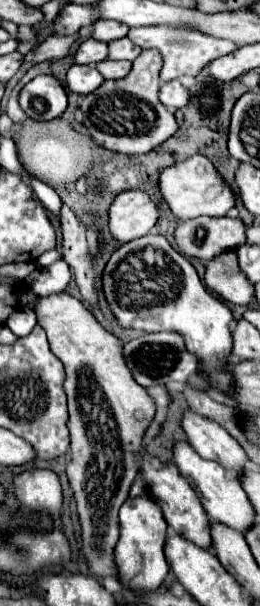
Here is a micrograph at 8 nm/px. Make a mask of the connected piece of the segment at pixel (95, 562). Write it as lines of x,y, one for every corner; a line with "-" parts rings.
66,292
38,296
34,312
38,324
48,334
50,350
66,368
64,392
70,412
70,460
66,476
82,526
82,552
92,574
118,578
114,562
114,546
120,536
118,510
140,474
136,454
144,452
144,434
154,420
156,406
146,388
132,378
124,362
122,342
106,332
80,300

